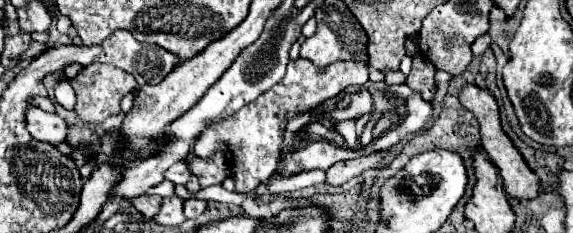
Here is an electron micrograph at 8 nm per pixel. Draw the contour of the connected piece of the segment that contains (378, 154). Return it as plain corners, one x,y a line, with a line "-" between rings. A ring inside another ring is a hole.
375,151
375,153
369,153
365,157
355,157
355,159
349,159
349,161
339,161
333,167
327,169
327,183
329,185
341,185
341,183
345,183
351,177
361,175
367,169
379,167
379,163
385,157
387,157
387,151

